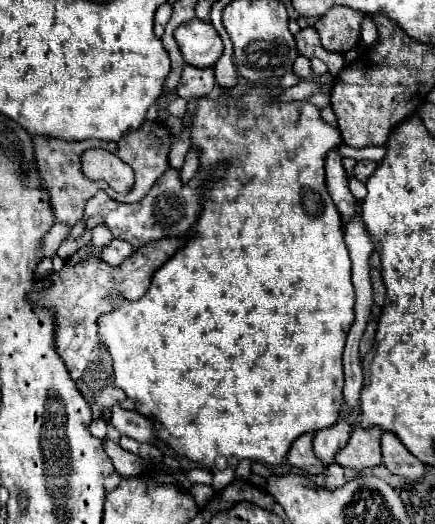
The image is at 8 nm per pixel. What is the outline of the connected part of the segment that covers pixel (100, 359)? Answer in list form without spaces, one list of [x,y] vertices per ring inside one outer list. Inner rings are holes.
[[[106,226],[92,228],[92,242],[84,248],[80,248],[74,256],[66,260],[66,266],[60,272],[52,272],[50,276],[38,280],[34,284],[34,290],[28,294],[28,300],[38,306],[48,306],[56,314],[56,348],[58,354],[64,358],[72,380],[76,382],[82,396],[92,404],[94,418],[102,416],[102,408],[112,408],[114,404],[120,404],[126,400],[126,394],[114,384],[114,372],[110,364],[110,354],[106,348],[102,348],[98,340],[98,318],[106,312],[110,312],[110,292],[114,290],[118,296],[128,300],[138,300],[150,286],[152,274],[176,254],[176,250],[186,242],[186,236],[182,238],[162,238],[150,244],[144,244],[138,248],[128,260],[124,260],[120,266],[106,264],[100,254],[102,248],[108,246],[112,240],[110,230]]]

